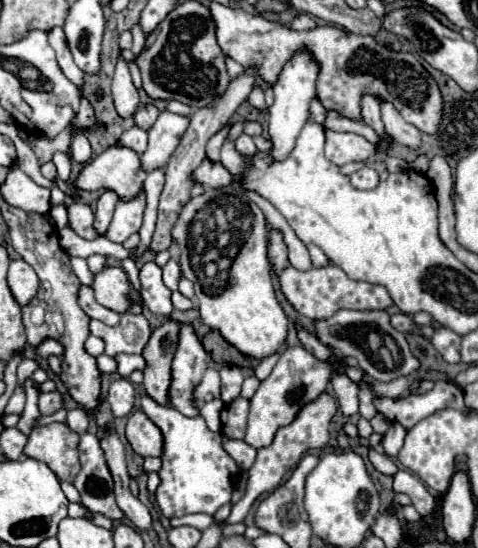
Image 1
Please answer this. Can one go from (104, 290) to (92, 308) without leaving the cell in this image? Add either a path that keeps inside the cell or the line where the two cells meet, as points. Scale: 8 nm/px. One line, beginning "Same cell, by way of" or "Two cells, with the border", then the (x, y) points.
Two cells, with the border (92, 287), (97, 301), (103, 307), (123, 315)

